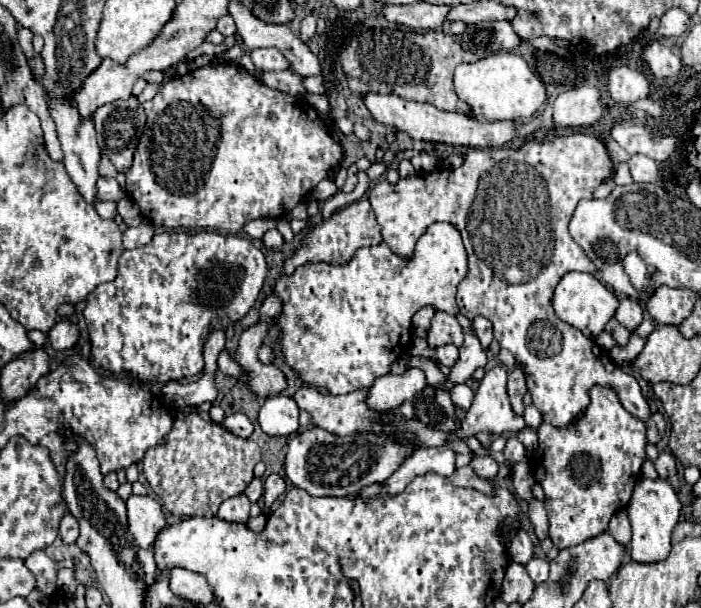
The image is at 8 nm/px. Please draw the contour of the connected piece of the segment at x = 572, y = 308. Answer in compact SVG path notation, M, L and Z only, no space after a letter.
M568 273L566 277L562 277L562 281L558 283L558 287L554 291L552 303L554 303L556 315L562 321L580 329L590 339L594 339L598 333L604 331L606 323L614 317L614 313L620 305L616 295L612 291L608 291L594 275L588 275L588 273Z

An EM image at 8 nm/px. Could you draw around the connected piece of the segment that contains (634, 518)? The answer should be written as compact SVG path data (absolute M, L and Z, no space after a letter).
M640 479L634 487L628 509L628 519L632 525L632 543L630 543L630 555L634 561L640 563L654 563L662 561L670 553L670 535L674 525L680 517L680 499L672 485L666 479Z

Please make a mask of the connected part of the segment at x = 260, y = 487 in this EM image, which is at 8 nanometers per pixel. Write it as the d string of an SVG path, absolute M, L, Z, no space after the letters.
M254 477L252 479L252 483L246 487L246 497L250 499L250 501L258 501L260 497L262 497L262 493L264 493L264 483L258 479L258 477Z

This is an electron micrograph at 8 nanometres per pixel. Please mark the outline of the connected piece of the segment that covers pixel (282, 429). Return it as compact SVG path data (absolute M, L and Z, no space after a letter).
M286 395L268 397L258 411L258 425L270 437L296 433L298 431L298 407L294 399Z

